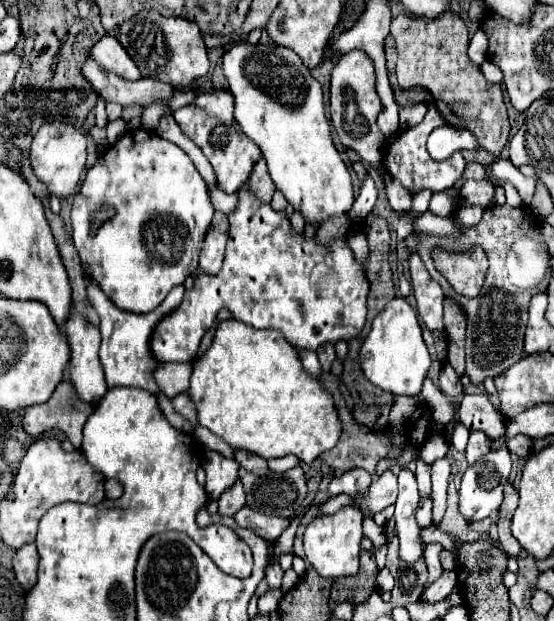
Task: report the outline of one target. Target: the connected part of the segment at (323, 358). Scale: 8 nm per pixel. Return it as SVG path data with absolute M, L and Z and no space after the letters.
M333 343L321 345L321 347L317 349L317 355L319 355L319 363L321 363L323 371L329 371L329 369L331 369L331 363L333 363L333 359L335 359L335 347L333 347Z

